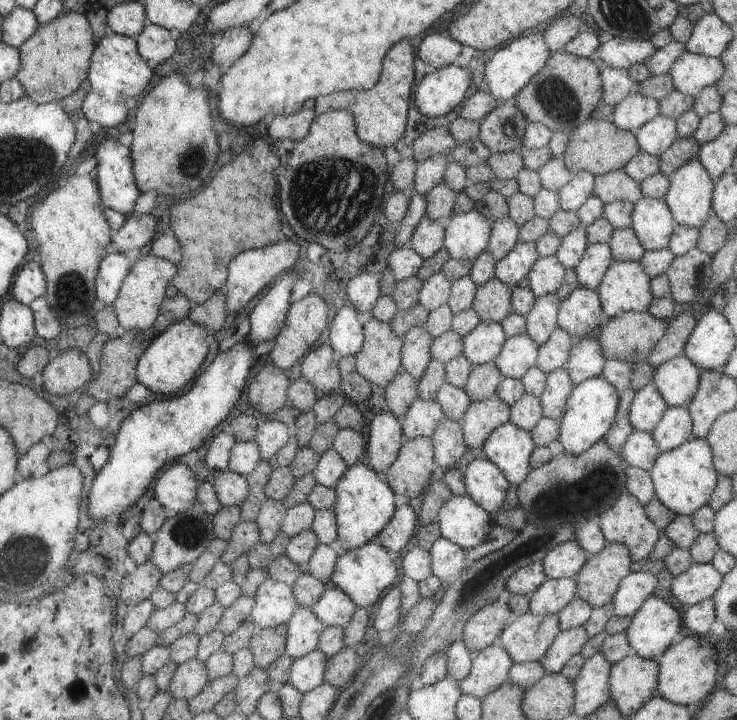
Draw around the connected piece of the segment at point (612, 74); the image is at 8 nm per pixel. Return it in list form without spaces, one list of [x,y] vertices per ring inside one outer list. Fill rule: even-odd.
[[[600,65],[599,80],[601,80],[601,102],[612,107],[621,102],[633,86],[627,69]]]

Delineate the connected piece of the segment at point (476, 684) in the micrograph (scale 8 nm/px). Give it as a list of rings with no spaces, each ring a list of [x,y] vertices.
[[[492,644],[482,648],[471,659],[467,676],[458,682],[462,694],[483,698],[506,681],[507,672],[513,666],[509,655]]]

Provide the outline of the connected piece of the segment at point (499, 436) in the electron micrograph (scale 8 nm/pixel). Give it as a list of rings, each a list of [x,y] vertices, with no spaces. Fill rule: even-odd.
[[[507,421],[491,431],[480,450],[485,454],[489,462],[492,462],[499,469],[499,472],[503,474],[507,482],[518,485],[529,474],[529,456],[531,456],[531,452],[535,447],[529,431],[513,426]]]

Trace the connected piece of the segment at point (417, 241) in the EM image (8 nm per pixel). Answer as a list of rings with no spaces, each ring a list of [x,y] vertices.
[[[422,216],[413,228],[407,246],[422,259],[428,259],[442,247],[444,228],[437,221]]]

